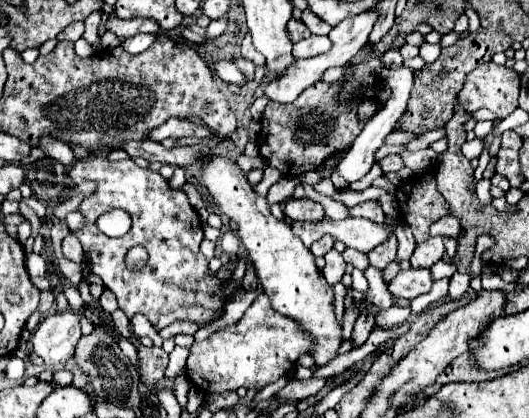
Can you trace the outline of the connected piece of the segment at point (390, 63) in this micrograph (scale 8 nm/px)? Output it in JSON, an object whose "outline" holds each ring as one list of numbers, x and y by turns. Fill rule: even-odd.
{"outline":[[390,49,384,53,384,67,386,69,398,69,398,67,402,67,402,61,404,59,402,59,398,49]]}

